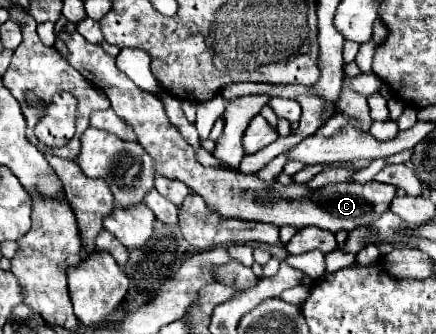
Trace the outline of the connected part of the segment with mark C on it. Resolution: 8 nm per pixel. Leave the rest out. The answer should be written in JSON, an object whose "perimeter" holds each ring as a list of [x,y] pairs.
{"perimeter":[[[62,33],[62,39],[66,41],[70,49],[70,65],[106,93],[116,115],[134,129],[138,143],[154,159],[156,173],[166,179],[176,179],[176,181],[186,183],[192,193],[198,193],[204,199],[210,211],[222,215],[224,219],[260,221],[260,223],[270,223],[276,227],[292,225],[296,229],[316,225],[320,229],[338,233],[342,229],[352,231],[354,227],[374,223],[374,219],[378,219],[378,215],[382,215],[390,207],[396,195],[394,185],[386,185],[378,181],[370,181],[364,185],[362,183],[336,183],[336,185],[326,185],[320,189],[310,189],[306,185],[296,185],[296,183],[290,183],[290,185],[266,183],[256,175],[244,175],[240,171],[204,167],[198,163],[194,147],[188,145],[186,139],[180,135],[180,131],[168,121],[160,99],[136,87],[116,67],[112,55],[108,55],[100,45],[88,43],[78,33],[72,33],[72,35]]]}

